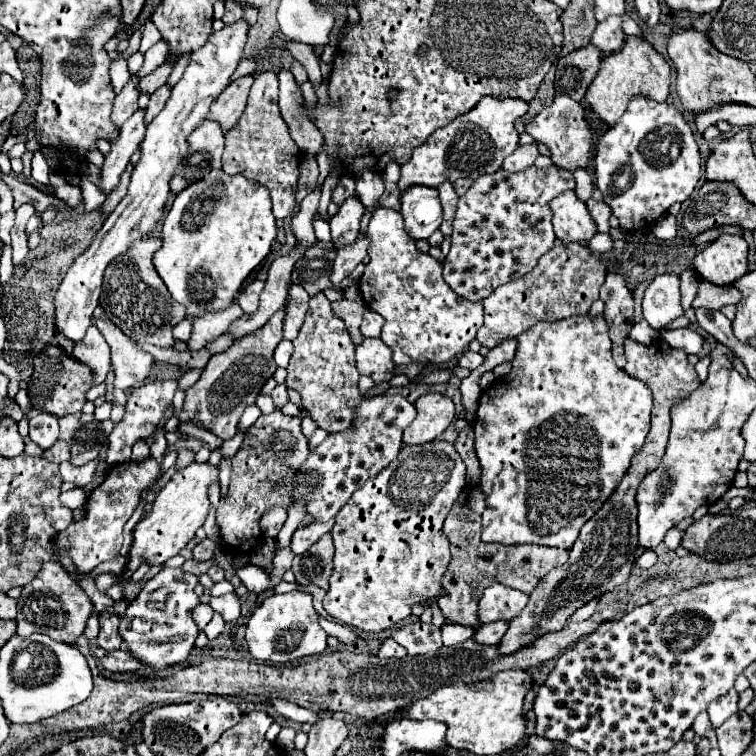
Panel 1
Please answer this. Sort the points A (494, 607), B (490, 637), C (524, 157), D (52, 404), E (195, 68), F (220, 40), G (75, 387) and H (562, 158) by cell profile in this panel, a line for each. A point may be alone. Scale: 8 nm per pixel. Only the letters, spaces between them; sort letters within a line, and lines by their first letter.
A
B
C
D G
E F
H

